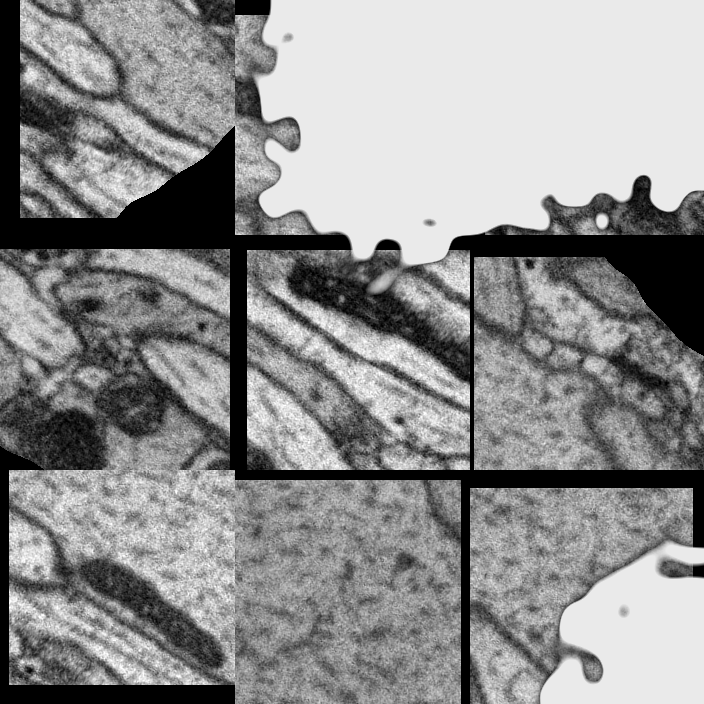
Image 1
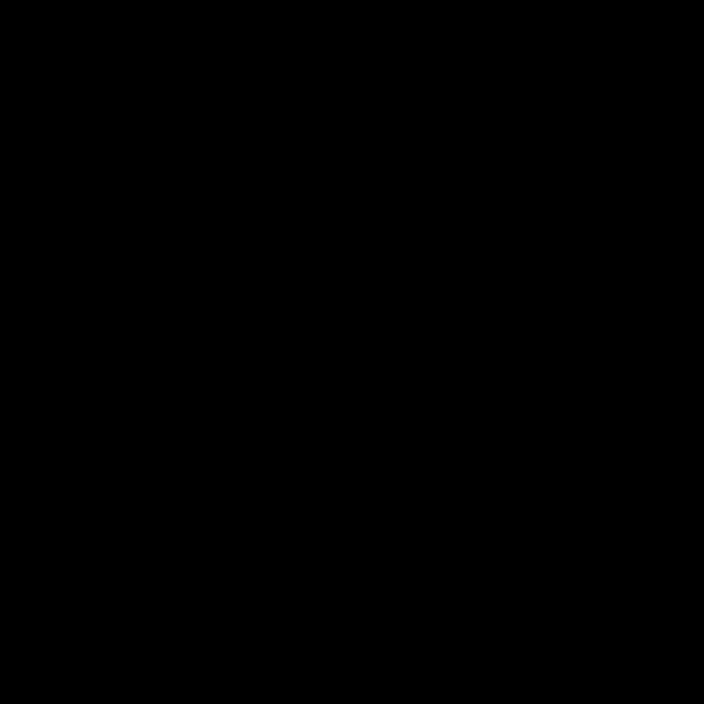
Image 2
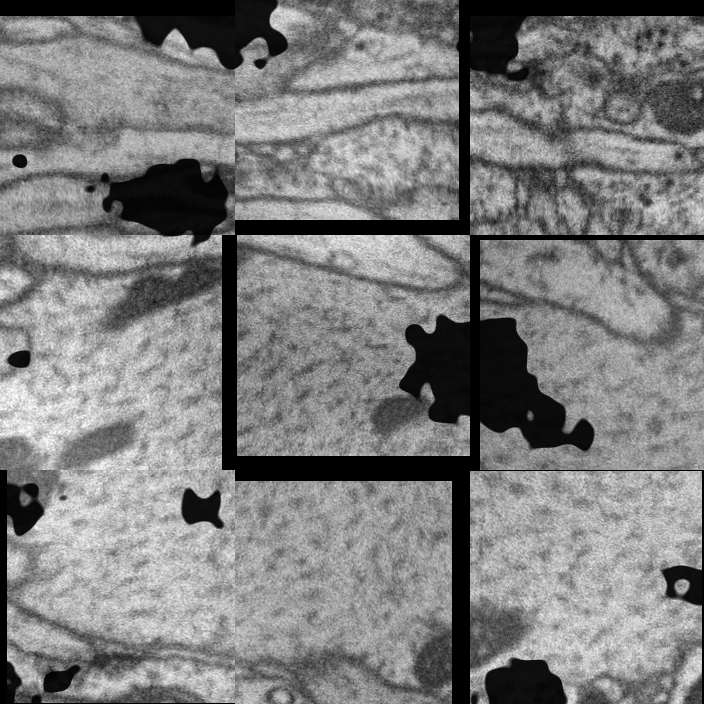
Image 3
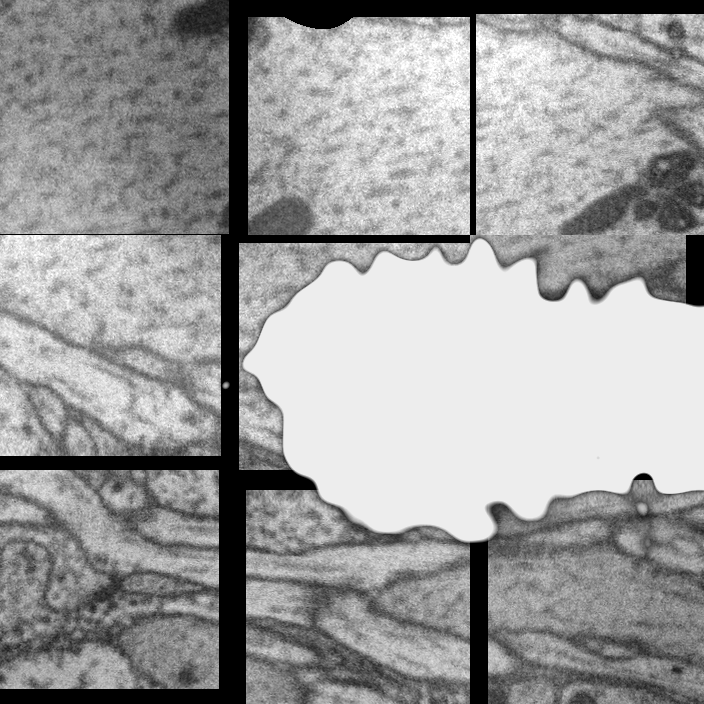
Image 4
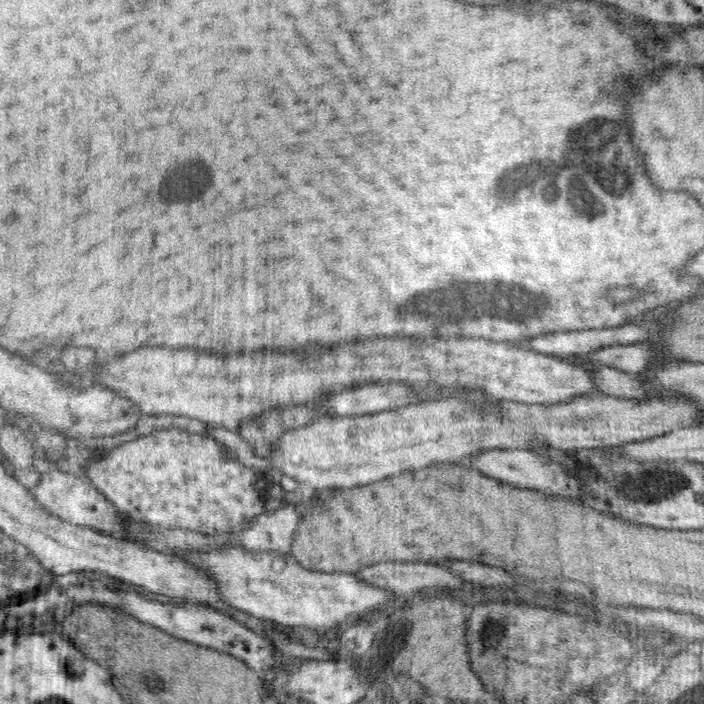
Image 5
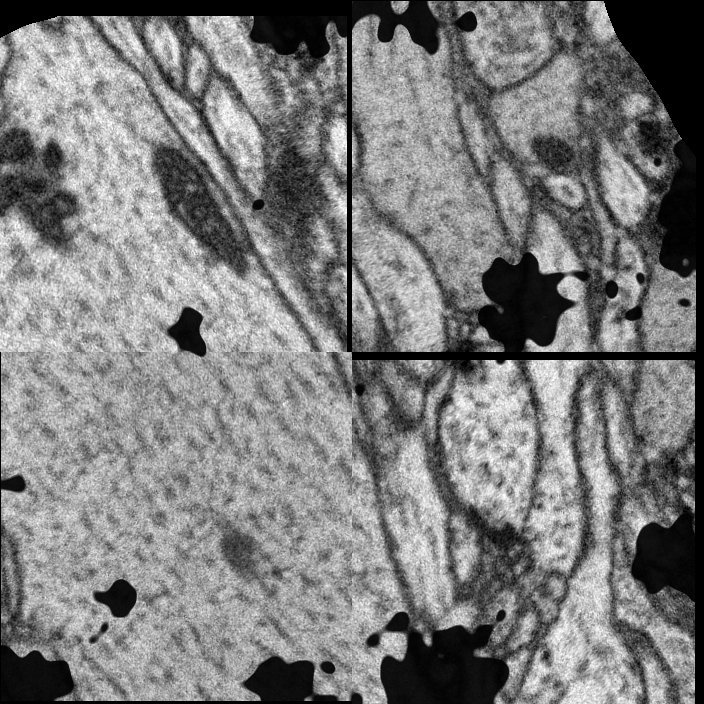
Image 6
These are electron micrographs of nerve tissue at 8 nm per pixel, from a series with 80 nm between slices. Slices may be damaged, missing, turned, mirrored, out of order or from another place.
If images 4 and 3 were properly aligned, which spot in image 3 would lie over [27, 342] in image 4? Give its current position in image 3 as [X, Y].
[622, 316]

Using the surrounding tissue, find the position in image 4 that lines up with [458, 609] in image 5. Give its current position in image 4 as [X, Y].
[558, 681]

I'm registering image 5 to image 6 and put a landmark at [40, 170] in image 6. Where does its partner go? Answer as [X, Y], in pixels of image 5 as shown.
[598, 187]

